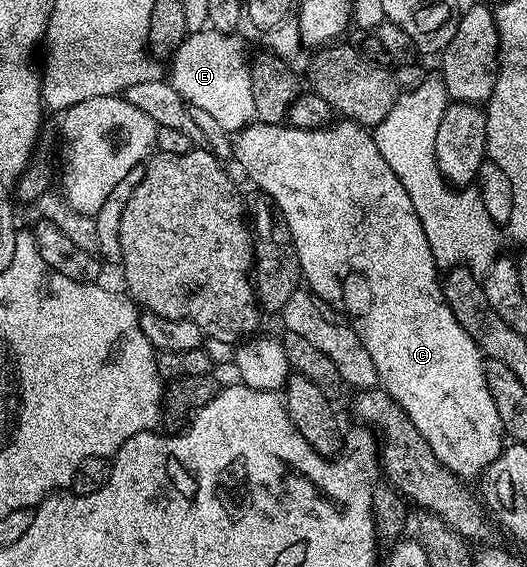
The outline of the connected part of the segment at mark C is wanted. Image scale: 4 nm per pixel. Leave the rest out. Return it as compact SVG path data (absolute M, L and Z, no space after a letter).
M348 119L334 120L333 124L323 129L295 129L288 124L263 125L250 123L240 130L235 137L235 161L241 164L241 169L278 205L279 216L289 229L288 240L293 241L295 255L301 264L301 276L310 293L326 306L334 305L342 309L351 322L353 329L359 335L363 347L367 347L367 355L371 355L371 363L375 363L375 371L380 388L401 404L401 410L419 427L419 435L427 439L431 451L435 451L435 459L443 463L455 476L462 479L480 478L490 463L492 463L503 448L506 440L505 429L501 426L499 411L495 411L495 399L491 399L491 391L485 382L485 361L481 349L459 327L449 304L445 302L443 277L439 272L437 260L431 255L431 243L427 243L427 235L423 231L423 223L419 215L415 215L415 203L411 203L411 195L399 183L399 175L387 167L387 159L379 155L379 147L375 143L373 133L366 126L359 125Z

